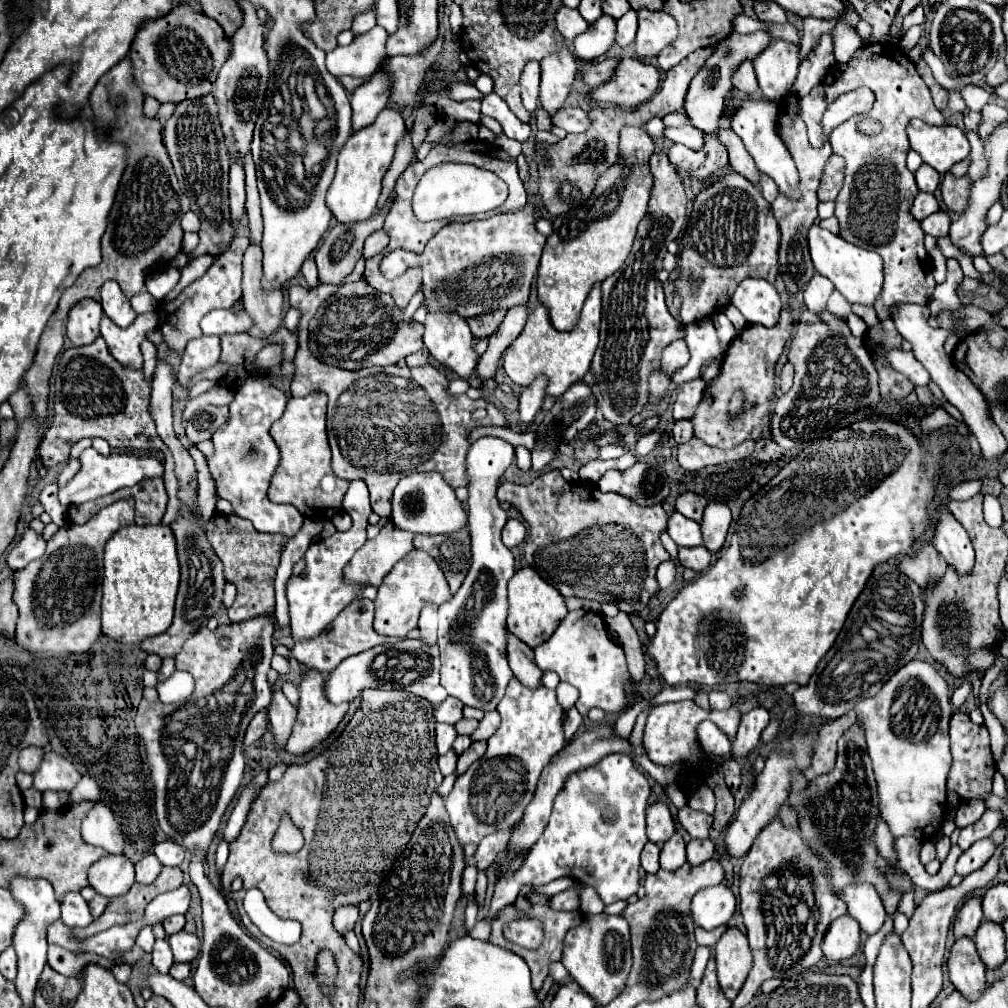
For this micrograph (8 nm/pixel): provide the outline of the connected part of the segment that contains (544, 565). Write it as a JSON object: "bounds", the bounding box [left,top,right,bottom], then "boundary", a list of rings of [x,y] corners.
{"bounds":[498,470,670,614],"boundary":[[[550,470],[528,486],[502,482],[498,486],[498,500],[508,500],[522,512],[528,524],[524,558],[564,598],[576,596],[596,600],[600,604],[616,602],[622,612],[636,614],[646,608],[654,594],[658,594],[660,586],[656,582],[656,568],[670,558],[660,542],[660,532],[666,530],[668,522],[662,504],[640,506],[626,496],[600,492],[594,482],[566,482],[560,470]]]}

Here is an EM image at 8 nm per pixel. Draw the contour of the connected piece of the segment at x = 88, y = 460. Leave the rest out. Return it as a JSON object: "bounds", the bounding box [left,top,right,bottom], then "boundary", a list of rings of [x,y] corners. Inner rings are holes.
{"bounds":[58,448,164,508],"boundary":[[[88,448],[82,454],[84,454],[80,458],[82,468],[78,470],[78,474],[66,486],[58,488],[60,504],[66,508],[88,502],[88,500],[102,498],[102,496],[112,494],[126,486],[134,486],[146,476],[162,476],[164,474],[164,466],[156,456],[144,456],[144,454],[132,454],[132,452],[118,452],[118,454],[112,452],[110,456],[102,456],[94,448]]]}

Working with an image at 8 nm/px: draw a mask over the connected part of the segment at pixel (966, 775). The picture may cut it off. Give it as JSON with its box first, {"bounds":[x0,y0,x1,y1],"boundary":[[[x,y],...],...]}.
{"bounds":[946,712,996,802],"boundary":[[[955,712],[949,723],[949,737],[952,740],[952,768],[950,768],[946,792],[956,794],[960,802],[968,802],[972,798],[984,800],[992,792],[992,774],[996,772],[996,764],[992,754],[980,754],[988,750],[980,750],[980,726],[972,724],[969,714]]]}

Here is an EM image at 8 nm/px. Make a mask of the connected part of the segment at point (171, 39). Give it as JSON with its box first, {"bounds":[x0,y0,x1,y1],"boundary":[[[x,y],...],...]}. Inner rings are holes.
{"bounds":[130,4,230,102],"boundary":[[[190,4],[172,8],[160,20],[146,20],[138,28],[130,48],[136,84],[146,96],[154,96],[158,102],[180,102],[210,94],[228,56],[230,40],[224,38],[222,26]]]}

